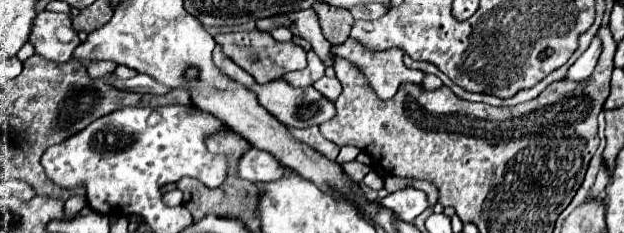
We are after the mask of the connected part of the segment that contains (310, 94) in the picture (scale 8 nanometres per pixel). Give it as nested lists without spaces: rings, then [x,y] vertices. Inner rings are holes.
[[[279,79],[265,85],[255,83],[251,91],[255,91],[259,105],[287,127],[305,129],[329,121],[335,115],[335,105],[313,87],[295,89]]]

